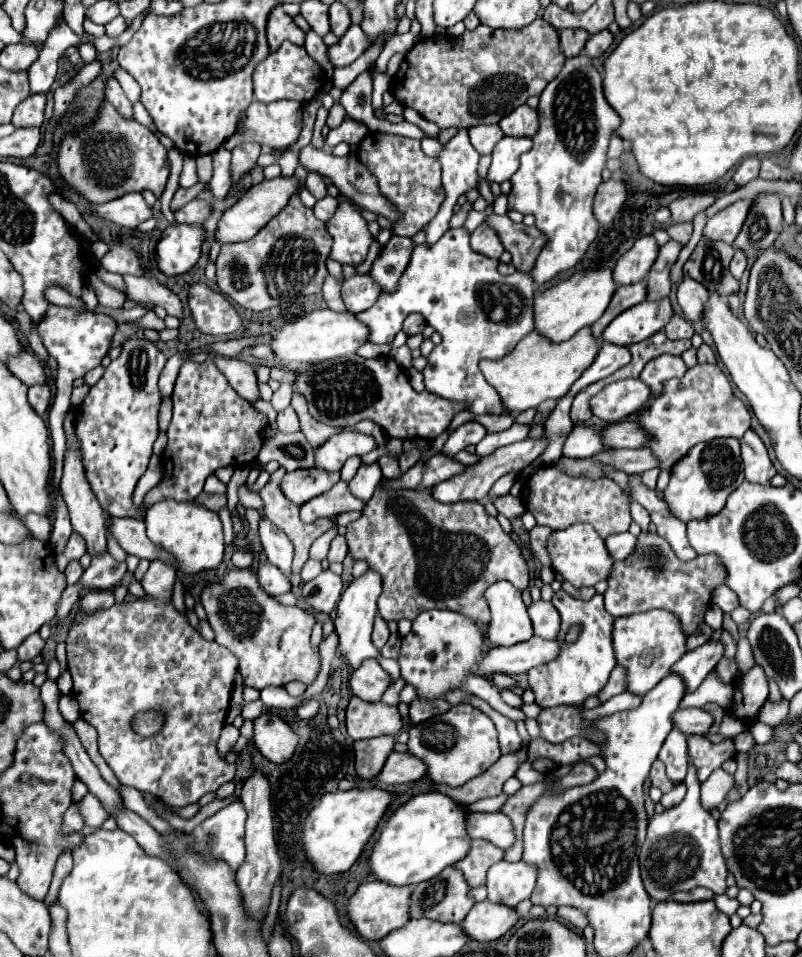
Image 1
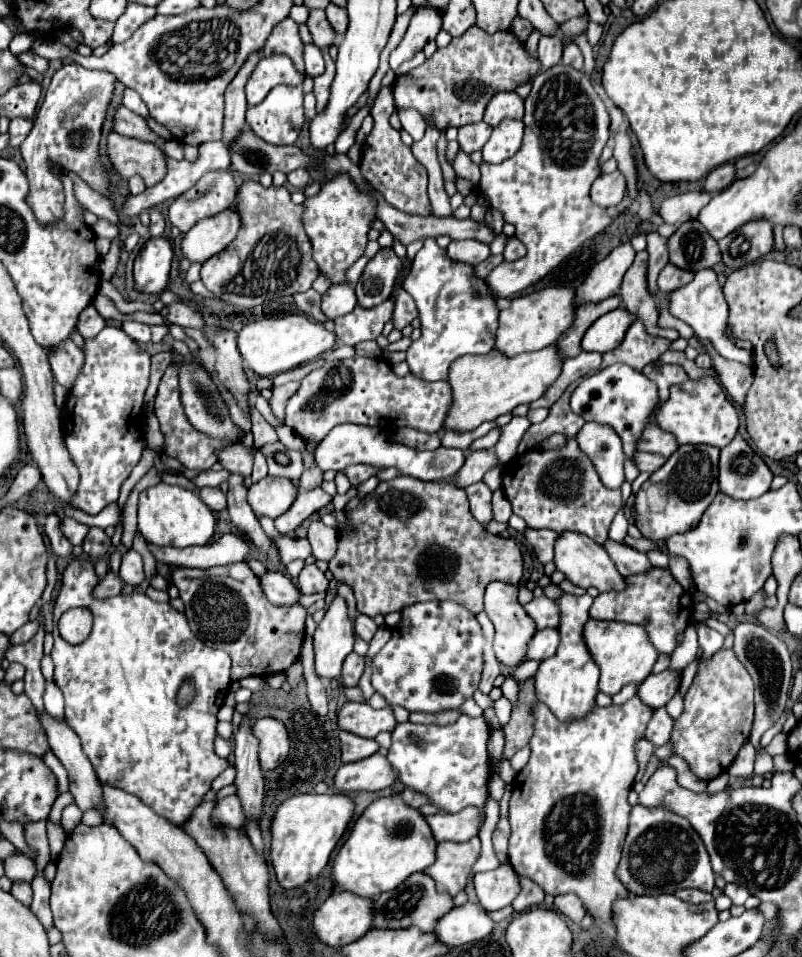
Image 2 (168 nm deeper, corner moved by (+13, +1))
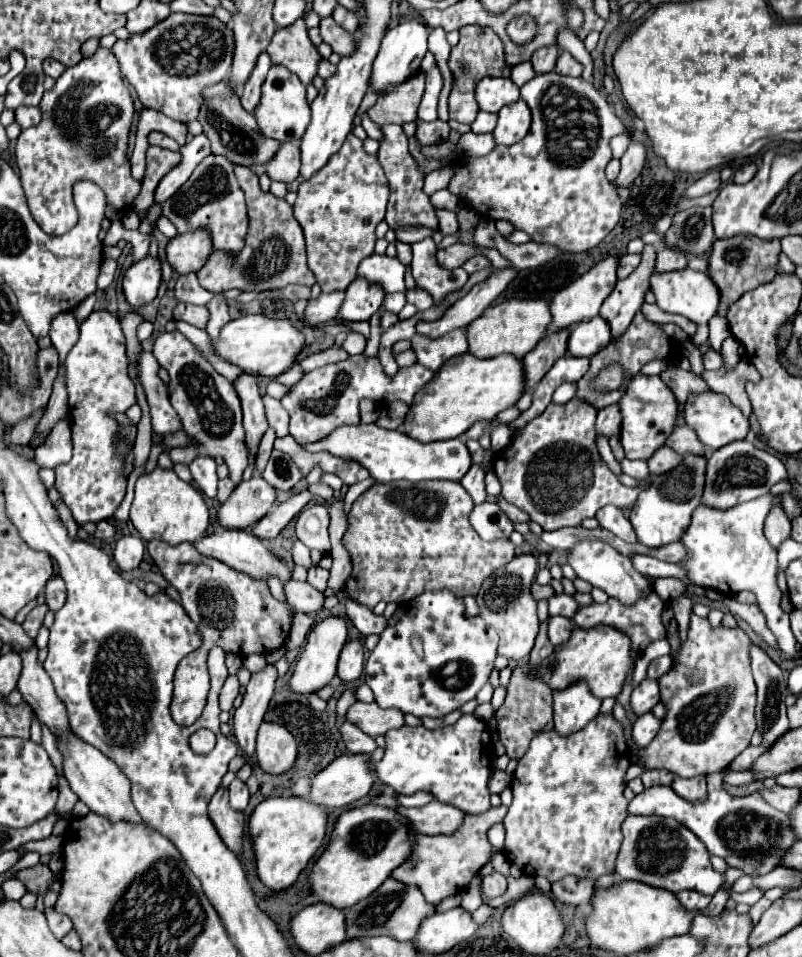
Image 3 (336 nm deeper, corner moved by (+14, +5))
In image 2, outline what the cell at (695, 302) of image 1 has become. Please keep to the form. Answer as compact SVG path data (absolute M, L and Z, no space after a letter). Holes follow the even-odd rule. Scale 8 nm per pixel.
M667 264L663 268L663 272L659 274L659 290L669 294L669 292L675 292L679 288L683 288L685 284L689 284L693 280L693 272L687 272L687 270L681 270L681 268L675 268L673 264Z

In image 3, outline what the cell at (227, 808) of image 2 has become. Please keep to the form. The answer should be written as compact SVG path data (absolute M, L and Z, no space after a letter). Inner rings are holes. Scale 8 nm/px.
M236 778L228 786L228 790L230 790L230 806L236 808L236 810L244 810L248 806L248 798L250 798L250 792L248 792L246 782L242 782L242 780Z

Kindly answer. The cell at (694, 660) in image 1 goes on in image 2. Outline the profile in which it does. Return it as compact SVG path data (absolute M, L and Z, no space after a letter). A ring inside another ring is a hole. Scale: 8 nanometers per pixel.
M665 670L647 676L647 680L643 680L643 684L639 686L639 696L647 706L657 710L677 694L679 686L681 686L681 672Z

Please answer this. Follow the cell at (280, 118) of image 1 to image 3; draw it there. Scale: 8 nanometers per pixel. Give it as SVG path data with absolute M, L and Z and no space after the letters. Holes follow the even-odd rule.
M272 64L270 72L262 84L262 98L260 98L258 108L254 110L254 116L256 116L260 132L264 136L274 138L278 142L300 140L310 124L310 106L306 102L306 86L288 68Z

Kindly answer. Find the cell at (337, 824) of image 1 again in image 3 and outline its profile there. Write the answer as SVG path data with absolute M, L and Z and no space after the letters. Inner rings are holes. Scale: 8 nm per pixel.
M266 798L250 814L250 838L256 856L256 872L260 882L278 892L296 882L326 834L326 810L306 804L304 798Z

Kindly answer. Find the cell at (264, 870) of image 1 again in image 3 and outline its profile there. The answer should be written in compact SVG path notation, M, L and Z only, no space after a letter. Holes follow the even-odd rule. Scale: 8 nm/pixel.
M266 664L260 672L254 672L246 686L242 704L234 712L234 736L240 746L240 752L248 760L254 758L256 734L268 710L268 702L274 692L276 678L278 678L278 672L274 664Z

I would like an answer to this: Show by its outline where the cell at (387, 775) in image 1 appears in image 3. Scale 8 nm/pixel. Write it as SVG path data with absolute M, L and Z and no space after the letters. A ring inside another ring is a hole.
M344 754L332 760L324 770L320 770L314 778L310 778L310 794L306 796L308 802L324 806L326 810L344 808L360 798L364 798L374 782L374 774L370 768L370 756L362 754Z

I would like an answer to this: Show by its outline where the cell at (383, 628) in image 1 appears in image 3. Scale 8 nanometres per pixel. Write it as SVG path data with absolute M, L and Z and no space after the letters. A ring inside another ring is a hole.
M346 598L346 614L352 620L352 624L360 630L362 636L380 634L386 628L384 616L376 616L368 606L362 606L352 598Z

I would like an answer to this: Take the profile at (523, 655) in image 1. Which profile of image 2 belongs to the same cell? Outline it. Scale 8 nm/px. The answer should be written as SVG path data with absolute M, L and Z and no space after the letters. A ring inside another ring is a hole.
M545 628L543 632L535 632L535 636L531 638L525 658L527 660L545 660L555 654L557 646L559 646L559 632L555 628Z

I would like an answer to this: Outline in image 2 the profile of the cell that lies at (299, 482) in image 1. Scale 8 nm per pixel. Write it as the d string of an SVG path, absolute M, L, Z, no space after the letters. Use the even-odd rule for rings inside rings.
M267 476L249 488L247 502L251 504L257 516L279 518L295 502L297 492L299 492L297 484L291 482L289 478Z

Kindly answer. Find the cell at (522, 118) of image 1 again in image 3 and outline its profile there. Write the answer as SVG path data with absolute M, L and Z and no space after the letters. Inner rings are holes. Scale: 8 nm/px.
M482 78L476 84L476 100L484 112L500 112L502 106L520 98L518 86L510 78Z

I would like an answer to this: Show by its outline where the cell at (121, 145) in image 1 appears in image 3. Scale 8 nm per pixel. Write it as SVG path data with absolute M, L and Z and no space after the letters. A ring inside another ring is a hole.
M150 146L146 152L146 172L141 183L141 191L134 200L133 210L148 210L154 203L154 192L158 182L182 160L180 152L172 152L160 146Z

